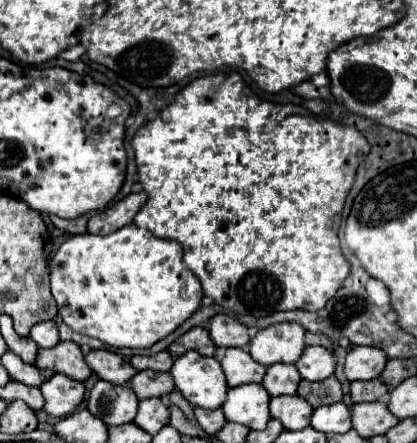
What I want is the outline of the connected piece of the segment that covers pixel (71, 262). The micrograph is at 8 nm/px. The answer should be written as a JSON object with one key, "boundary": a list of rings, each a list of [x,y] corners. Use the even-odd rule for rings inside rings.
{"boundary":[[[135,225],[111,235],[69,235],[49,261],[51,293],[63,323],[115,349],[151,347],[201,305],[201,283],[185,269],[181,257],[179,243],[151,237]]]}

